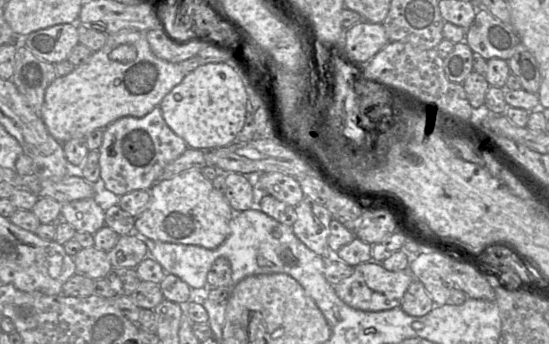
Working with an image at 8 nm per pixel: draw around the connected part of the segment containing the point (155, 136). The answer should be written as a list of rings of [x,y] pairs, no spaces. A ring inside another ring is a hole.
[[[159,106],[143,117],[122,117],[105,129],[98,149],[100,177],[107,190],[119,196],[134,190],[150,190],[163,169],[187,148],[186,142],[166,124]]]

